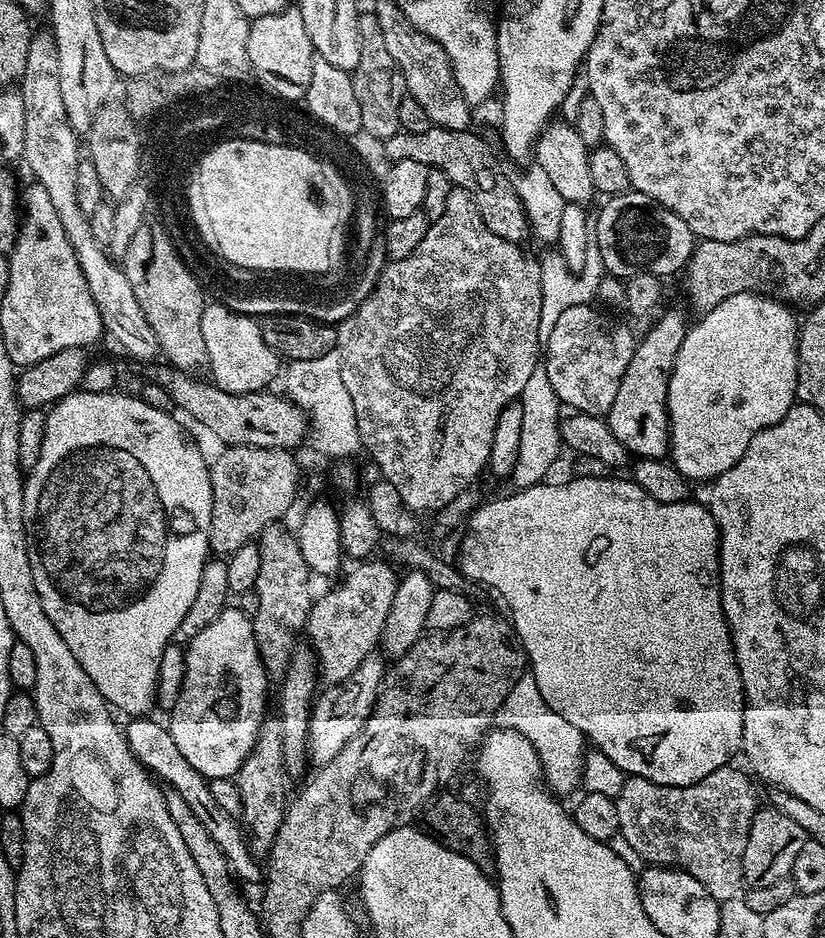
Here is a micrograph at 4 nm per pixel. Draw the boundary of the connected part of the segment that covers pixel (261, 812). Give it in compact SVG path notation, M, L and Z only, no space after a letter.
M265 718L260 723L260 733L242 766L235 774L235 782L238 791L242 793L242 821L244 839L248 842L248 849L257 858L267 857L268 851L274 846L274 838L278 838L278 826L282 826L284 811L288 808L290 791L288 792L289 779L284 771L284 759L282 758L282 726L279 719Z

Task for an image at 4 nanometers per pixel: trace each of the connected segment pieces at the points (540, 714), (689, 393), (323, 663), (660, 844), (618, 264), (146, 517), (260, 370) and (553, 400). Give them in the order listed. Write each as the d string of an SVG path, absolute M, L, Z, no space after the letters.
M526 674L514 682L514 690L506 694L500 709L496 711L495 723L502 728L509 728L526 738L534 746L534 750L540 759L540 765L544 771L545 785L557 797L564 798L567 792L581 787L582 766L584 765L584 754L586 741L584 735L578 730L578 726L570 726L562 714L550 710L546 706L546 698L538 690L538 682L534 682L531 674Z
M743 292L714 306L684 335L668 383L670 462L689 482L711 482L721 476L750 446L750 438L778 422L797 403L795 394L798 316L787 303Z
M369 558L352 566L348 573L345 571L344 581L321 600L319 597L310 610L307 643L316 654L318 672L325 685L350 678L363 660L373 655L372 647L381 643L383 627L394 603L398 572L387 559L376 559Z
M736 766L719 768L714 770L714 774L706 774L702 782L694 782L690 786L666 786L646 778L628 776L614 798L618 808L618 835L626 838L626 842L630 842L630 846L634 846L649 865L679 868L681 872L698 878L707 892L721 902L737 899L744 884L742 854L746 854L750 822L758 807L753 781L749 773L744 772L739 772Z
M635 190L620 192L617 196L609 196L603 201L600 213L594 216L594 248L600 258L603 271L609 277L629 278L640 272L649 272L661 278L667 278L681 271L692 257L692 249L696 247L697 237L692 235L690 226L678 218L666 206L662 206L654 198Z
M77 390L66 398L59 400L58 403L51 405L47 409L46 415L48 421L46 422L46 434L42 438L42 454L38 458L36 465L27 473L24 482L24 525L26 526L26 542L28 543L28 553L30 554L30 570L34 574L34 586L38 586L38 594L42 598L42 610L46 610L46 618L50 618L50 622L54 622L54 630L58 630L58 634L62 634L66 646L70 646L70 651L74 653L74 658L78 658L78 663L82 666L82 670L86 670L86 674L90 674L90 682L94 682L94 686L98 686L98 690L102 693L104 699L108 701L109 705L117 713L125 712L125 717L144 718L151 713L148 711L153 711L156 703L158 662L162 662L162 650L166 650L168 643L175 637L182 618L186 618L186 610L190 610L190 605L192 605L194 598L198 595L198 582L202 582L204 564L210 559L208 546L208 531L210 530L210 518L212 517L212 491L210 490L210 474L208 473L210 464L207 459L204 461L204 456L200 453L199 446L180 429L179 422L175 420L177 417L173 413L154 410L154 406L146 406L146 402L136 394L123 396L120 390L103 392L102 394L90 394L83 390Z
M219 302L205 303L202 314L202 339L206 341L206 354L208 355L207 371L210 375L211 383L217 384L222 390L230 394L246 394L247 392L263 392L269 387L272 379L277 379L282 368L282 361L270 346L262 339L262 330L259 323L251 315L244 315L228 308Z
M543 366L536 367L534 374L530 374L526 390L520 395L518 402L522 406L522 446L518 446L518 462L514 466L510 480L511 483L516 483L517 489L521 489L541 483L547 477L544 475L555 466L560 452L562 453L562 405L556 397L554 386L550 386L550 378L546 376Z

